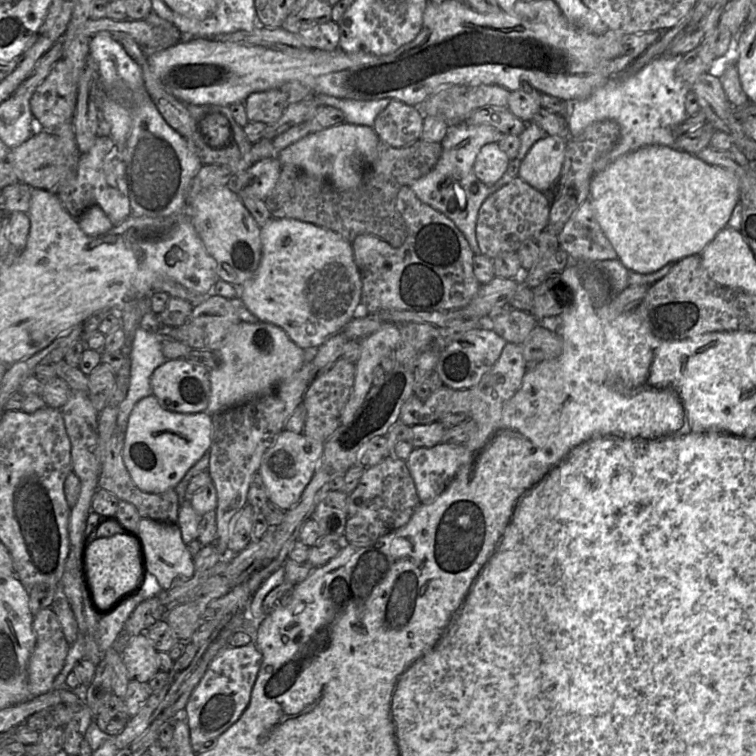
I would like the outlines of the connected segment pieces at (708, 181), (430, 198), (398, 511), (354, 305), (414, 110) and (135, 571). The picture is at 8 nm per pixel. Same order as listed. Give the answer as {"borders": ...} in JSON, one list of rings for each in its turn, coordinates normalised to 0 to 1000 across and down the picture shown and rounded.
{"borders":[[[[865,190],[851,193],[843,198],[828,202],[791,226],[780,239],[778,266],[786,278],[791,296],[811,325],[816,336],[816,343],[821,349],[832,360],[856,362],[876,356],[884,349],[890,349],[905,340],[926,336],[951,306],[962,299],[971,274],[978,269],[978,257],[978,238],[971,229],[958,222],[935,217],[926,212],[919,204]]],[[[607,163],[593,167],[591,176],[582,188],[585,202],[579,214],[567,229],[541,246],[556,266],[583,280],[604,299],[628,337],[635,337],[628,302],[636,271],[651,255],[685,234],[685,208],[675,213],[669,228],[652,245],[635,241],[627,229],[626,218],[635,197],[643,190],[659,189],[665,179],[648,165],[619,167]]],[[[517,602],[501,614],[483,619],[471,647],[462,653],[460,683],[454,714],[458,716],[456,720],[488,722],[503,710],[537,694],[556,667],[549,639],[537,610]]],[[[362,288],[344,303],[347,337],[335,364],[317,380],[315,393],[343,425],[374,435],[397,460],[411,466],[452,435],[479,407],[479,369],[464,321],[442,306],[390,290]]],[[[517,132],[499,153],[492,169],[504,188],[532,196],[556,184],[560,156],[553,142]]],[[[160,706],[123,717],[116,726],[115,749],[127,796],[135,803],[147,800],[161,786],[181,778],[189,763],[184,720]]]]}

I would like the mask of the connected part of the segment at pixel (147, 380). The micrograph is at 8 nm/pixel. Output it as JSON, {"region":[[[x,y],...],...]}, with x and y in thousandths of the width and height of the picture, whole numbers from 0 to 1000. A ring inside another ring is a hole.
{"region":[[[183,434],[171,458],[173,479],[172,508],[168,522],[157,538],[155,567],[159,593],[164,593],[165,571],[177,537],[190,525],[201,521],[200,497],[220,474],[214,466],[216,452],[209,439]]]}

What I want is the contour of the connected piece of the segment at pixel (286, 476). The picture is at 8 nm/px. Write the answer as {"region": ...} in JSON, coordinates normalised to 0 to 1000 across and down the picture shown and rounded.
{"region":[[[374,567],[349,599],[341,622],[354,661],[377,677],[390,669],[418,624],[427,594],[429,585]]]}

